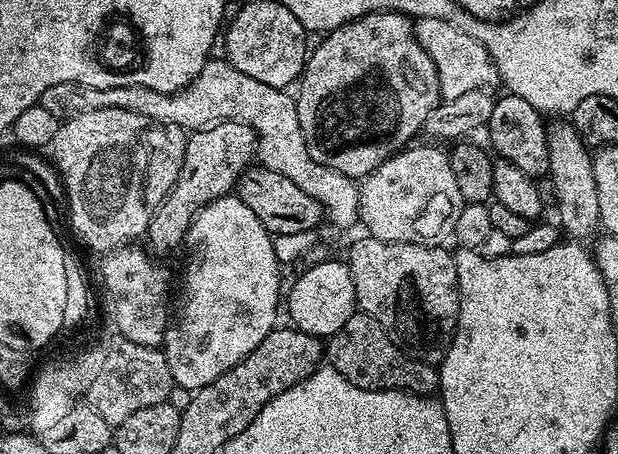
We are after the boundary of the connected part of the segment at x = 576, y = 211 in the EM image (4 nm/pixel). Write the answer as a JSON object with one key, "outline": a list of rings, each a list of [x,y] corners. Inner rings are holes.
{"outline":[[[571,122],[548,128],[548,176],[560,207],[558,224],[567,235],[569,232],[572,236],[588,236],[598,228],[598,186],[594,186],[592,157],[593,153]]]}

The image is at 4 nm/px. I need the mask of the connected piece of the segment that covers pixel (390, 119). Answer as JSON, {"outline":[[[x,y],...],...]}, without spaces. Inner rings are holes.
{"outline":[[[368,12],[357,20],[347,20],[342,26],[327,33],[320,45],[311,49],[310,55],[304,62],[304,71],[298,81],[300,93],[295,93],[294,99],[298,110],[298,126],[302,126],[302,138],[306,138],[306,150],[310,150],[310,158],[314,162],[322,162],[322,166],[330,166],[330,170],[338,170],[338,174],[346,174],[353,178],[363,178],[371,174],[382,162],[395,156],[405,146],[413,143],[412,135],[423,129],[430,110],[434,110],[441,103],[440,87],[438,86],[438,70],[434,62],[430,62],[430,54],[422,50],[422,46],[414,35],[414,24],[402,12]]]}

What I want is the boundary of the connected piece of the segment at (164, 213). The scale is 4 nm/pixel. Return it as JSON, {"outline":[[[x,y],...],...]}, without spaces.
{"outline":[[[221,120],[207,128],[197,128],[188,136],[182,170],[166,198],[158,206],[146,233],[146,244],[153,253],[181,247],[192,220],[211,200],[229,195],[258,152],[256,131],[242,120]]]}

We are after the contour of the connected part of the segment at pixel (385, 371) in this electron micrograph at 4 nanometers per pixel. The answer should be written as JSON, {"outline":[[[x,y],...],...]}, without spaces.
{"outline":[[[359,310],[345,315],[342,330],[338,330],[326,340],[326,360],[342,378],[354,386],[382,390],[383,388],[402,388],[415,392],[418,396],[435,393],[440,386],[440,373],[425,360],[414,360],[404,349],[392,341],[392,335],[370,314]]]}

